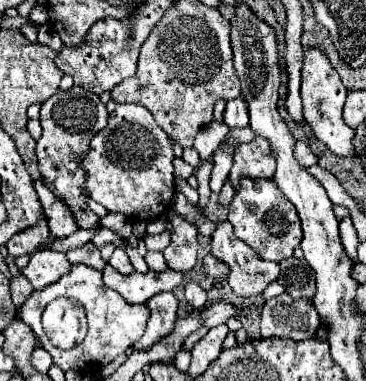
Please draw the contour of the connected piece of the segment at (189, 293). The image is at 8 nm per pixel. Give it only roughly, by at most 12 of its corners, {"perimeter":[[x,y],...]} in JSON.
{"perimeter":[[194,280],[184,284],[186,300],[192,308],[206,304],[206,290]]}

